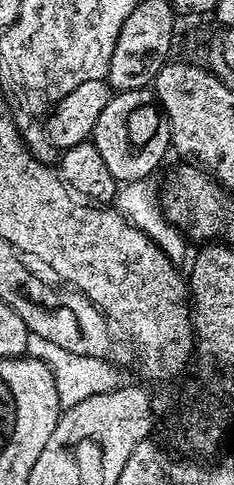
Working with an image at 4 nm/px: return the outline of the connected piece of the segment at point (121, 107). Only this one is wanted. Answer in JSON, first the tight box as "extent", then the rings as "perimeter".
{"extent":[91,87,172,182],"perimeter":[[[151,87],[117,91],[106,102],[92,131],[91,143],[102,154],[102,162],[118,182],[147,180],[172,148],[172,131],[164,107]]]}

